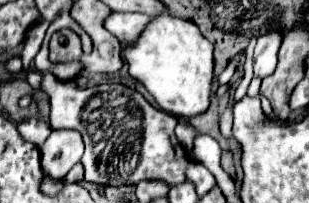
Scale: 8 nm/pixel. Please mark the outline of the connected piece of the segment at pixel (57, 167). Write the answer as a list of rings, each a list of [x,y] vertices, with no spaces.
[[[52,130],[40,148],[42,168],[52,178],[64,178],[82,158],[82,136],[76,130]]]

